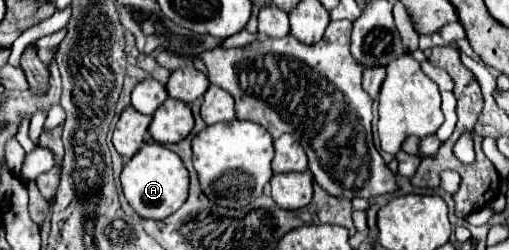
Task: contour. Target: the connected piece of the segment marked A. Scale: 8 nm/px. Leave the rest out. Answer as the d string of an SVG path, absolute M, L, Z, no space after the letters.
M146 143L124 165L120 181L122 181L122 191L128 199L128 203L140 217L164 219L164 217L172 215L174 211L178 211L182 207L182 203L188 199L188 185L190 185L188 169L184 167L182 159L174 151L170 151L168 147L158 145L158 143Z

